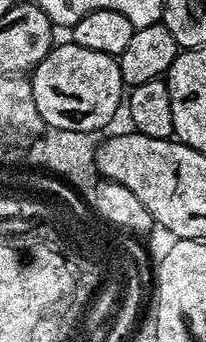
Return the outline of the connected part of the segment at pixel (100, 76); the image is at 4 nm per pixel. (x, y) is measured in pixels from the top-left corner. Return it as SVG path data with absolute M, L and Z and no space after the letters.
M67 40L65 42L66 43L64 46L59 46L59 44L52 45L51 51L48 52L47 55L36 64L33 73L30 75L31 91L33 92L33 104L37 104L37 112L41 116L44 127L50 129L68 129L71 132L95 134L96 132L100 132L99 130L105 129L106 126L114 120L115 113L117 113L118 110L120 113L121 107L125 102L125 83L123 81L123 77L121 76L119 60L118 57L113 55L105 55L103 52L95 52L92 49L79 47L72 40Z

